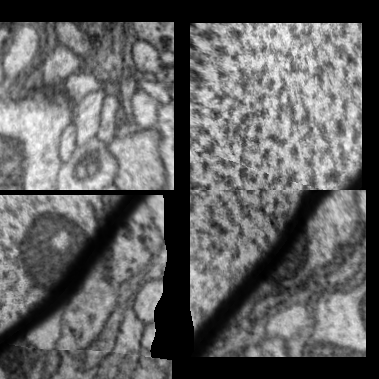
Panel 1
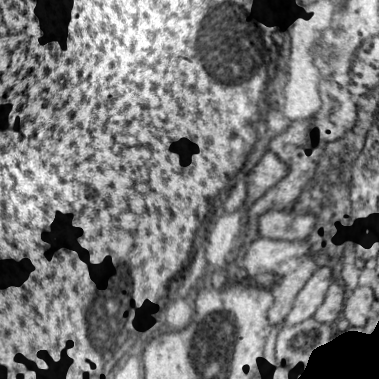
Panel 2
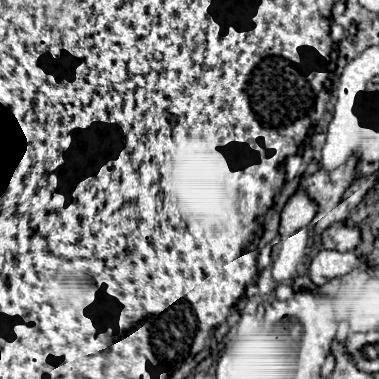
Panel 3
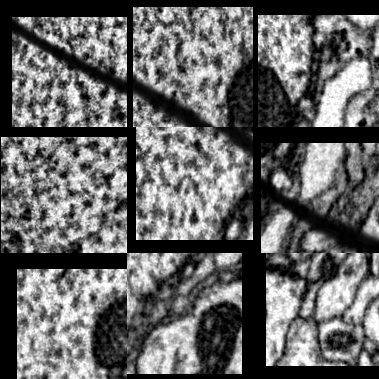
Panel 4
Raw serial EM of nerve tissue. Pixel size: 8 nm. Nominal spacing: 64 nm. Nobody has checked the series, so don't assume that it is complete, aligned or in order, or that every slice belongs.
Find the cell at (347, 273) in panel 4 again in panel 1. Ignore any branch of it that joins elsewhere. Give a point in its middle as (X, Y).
(87, 113)

